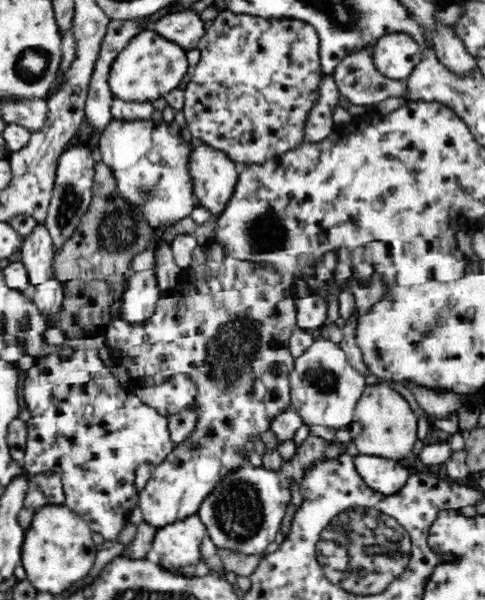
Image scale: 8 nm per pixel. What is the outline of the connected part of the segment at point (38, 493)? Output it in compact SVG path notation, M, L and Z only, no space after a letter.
M54 472L31 474L24 506L21 507L17 520L24 528L30 527L37 509L50 505L65 504L62 480Z

